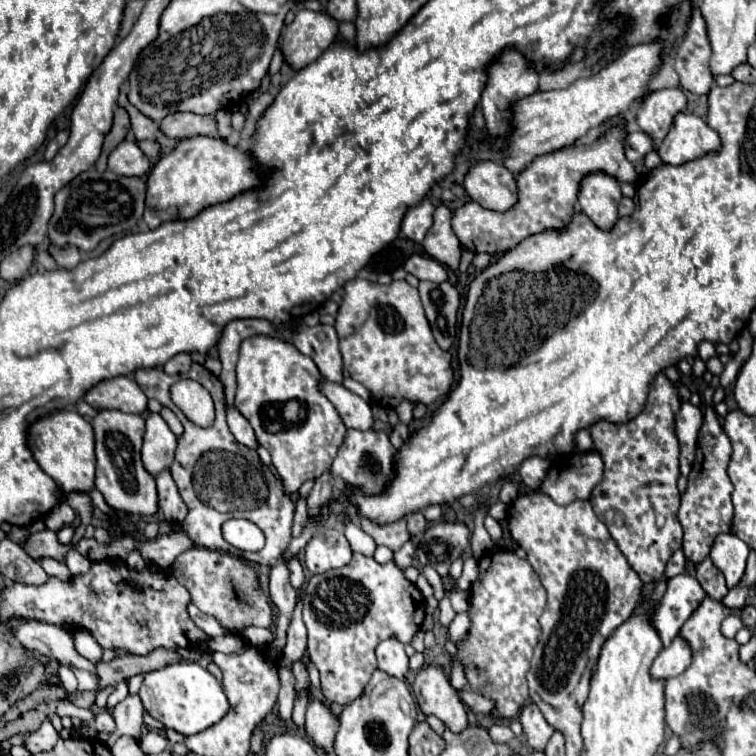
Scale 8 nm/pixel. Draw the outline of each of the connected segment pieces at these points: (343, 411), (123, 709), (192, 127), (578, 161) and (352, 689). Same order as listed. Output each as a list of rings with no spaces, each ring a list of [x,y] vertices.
[[[322,380],[320,390],[336,406],[346,428],[354,428],[354,430],[370,430],[372,428],[372,422],[374,422],[372,410],[360,396],[356,396],[354,392],[346,390],[344,386],[332,384],[328,380]]]
[[[130,694],[122,702],[116,704],[114,708],[114,720],[116,720],[116,730],[112,734],[99,733],[97,739],[111,748],[116,740],[122,736],[132,736],[140,740],[140,728],[144,724],[144,706],[138,694]]]
[[[180,112],[180,114],[168,114],[158,122],[158,128],[168,136],[168,138],[192,138],[198,134],[206,136],[216,136],[216,122],[214,116],[198,116],[190,112]]]
[[[618,126],[610,132],[606,132],[604,138],[590,146],[574,146],[574,148],[562,148],[552,154],[544,154],[540,158],[534,158],[532,166],[526,168],[522,174],[516,176],[518,184],[518,204],[508,212],[490,212],[482,208],[478,202],[466,202],[464,206],[456,208],[452,212],[452,230],[456,232],[460,244],[478,254],[478,252],[506,252],[518,242],[522,242],[526,236],[542,232],[546,228],[564,228],[572,214],[574,214],[574,202],[578,196],[578,184],[588,172],[606,172],[614,176],[620,182],[638,182],[638,174],[634,172],[634,166],[624,156],[624,128]]]
[[[354,554],[350,564],[312,576],[304,588],[304,624],[308,628],[308,654],[314,666],[320,670],[324,698],[330,704],[340,706],[354,702],[364,692],[364,686],[376,670],[374,646],[390,636],[396,636],[400,642],[408,644],[424,622],[424,610],[426,602],[422,592],[404,576],[404,570],[394,562],[378,564],[374,558]]]

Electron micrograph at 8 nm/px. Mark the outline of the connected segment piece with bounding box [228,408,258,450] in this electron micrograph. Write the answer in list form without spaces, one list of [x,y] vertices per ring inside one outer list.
[[[228,408],[228,426],[230,426],[234,438],[236,438],[240,444],[244,444],[244,446],[248,446],[248,448],[254,448],[254,450],[258,448],[256,434],[254,434],[252,426],[248,424],[248,420],[246,420],[236,408]]]

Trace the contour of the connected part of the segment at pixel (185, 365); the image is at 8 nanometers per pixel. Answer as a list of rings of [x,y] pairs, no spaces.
[[[176,354],[174,358],[170,358],[162,368],[164,368],[164,372],[166,374],[172,374],[172,376],[186,376],[188,374],[188,370],[190,370],[190,364],[192,364],[192,360],[190,360],[190,354]]]

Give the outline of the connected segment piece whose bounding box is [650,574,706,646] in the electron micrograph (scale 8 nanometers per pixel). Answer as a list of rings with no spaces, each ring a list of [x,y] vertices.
[[[678,574],[668,580],[666,594],[660,602],[656,602],[650,616],[650,622],[658,632],[662,646],[670,646],[682,624],[688,620],[704,596],[706,592],[690,574]]]

